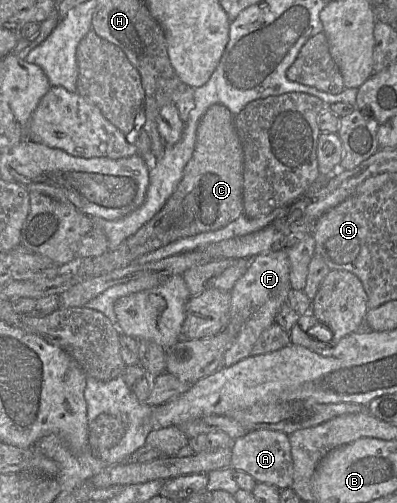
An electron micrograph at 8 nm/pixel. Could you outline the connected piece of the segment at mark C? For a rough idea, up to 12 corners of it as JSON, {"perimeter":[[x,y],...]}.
{"perimeter":[[211,105],[164,206],[115,250],[61,265],[75,281],[243,214],[235,116]]}

